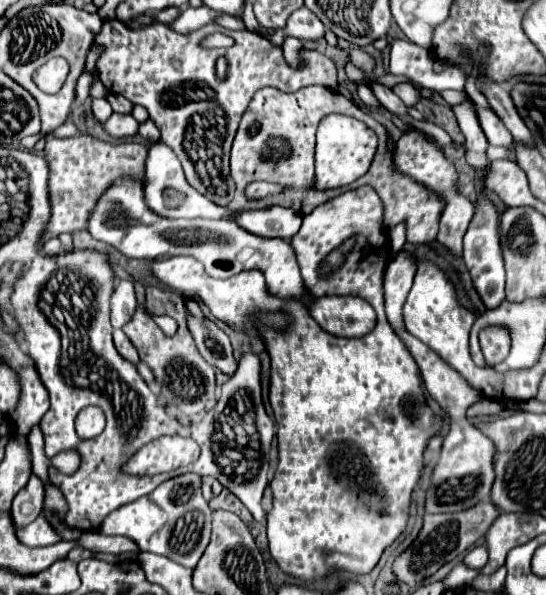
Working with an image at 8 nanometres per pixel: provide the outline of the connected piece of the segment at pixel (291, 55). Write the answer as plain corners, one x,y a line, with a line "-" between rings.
293,37
285,39
285,43
283,43
283,53
285,53
285,59
287,59
289,65
297,65
297,63
299,63
297,51
299,51
301,47
303,47
303,45
299,43
299,39
293,39

